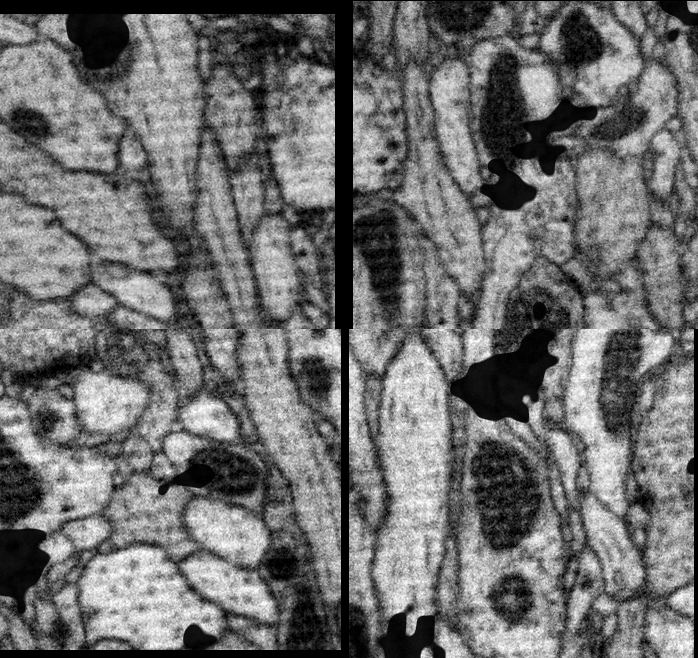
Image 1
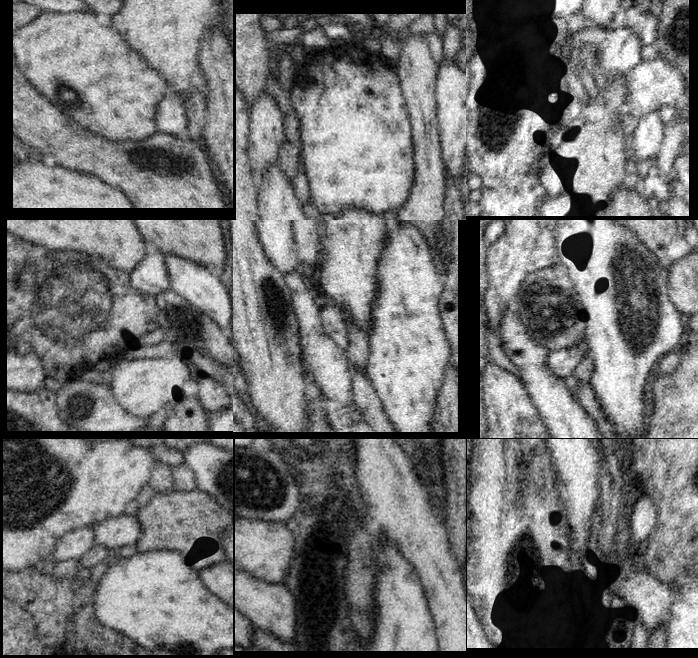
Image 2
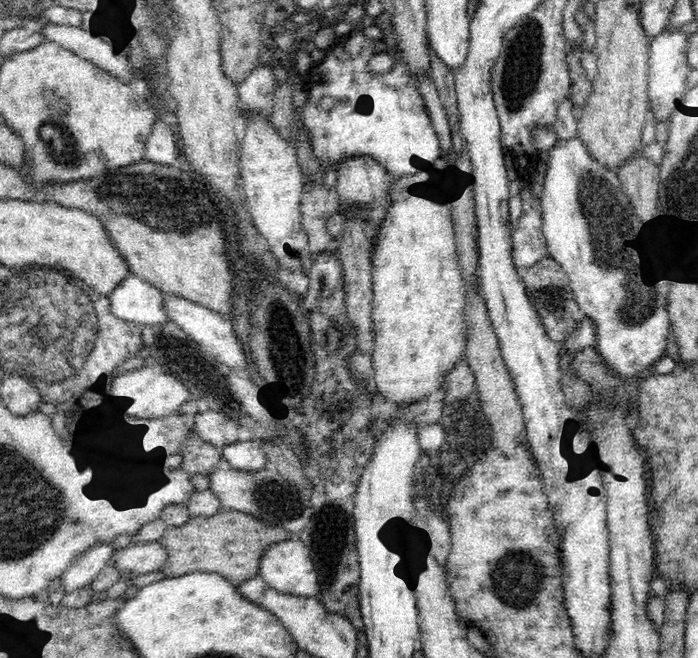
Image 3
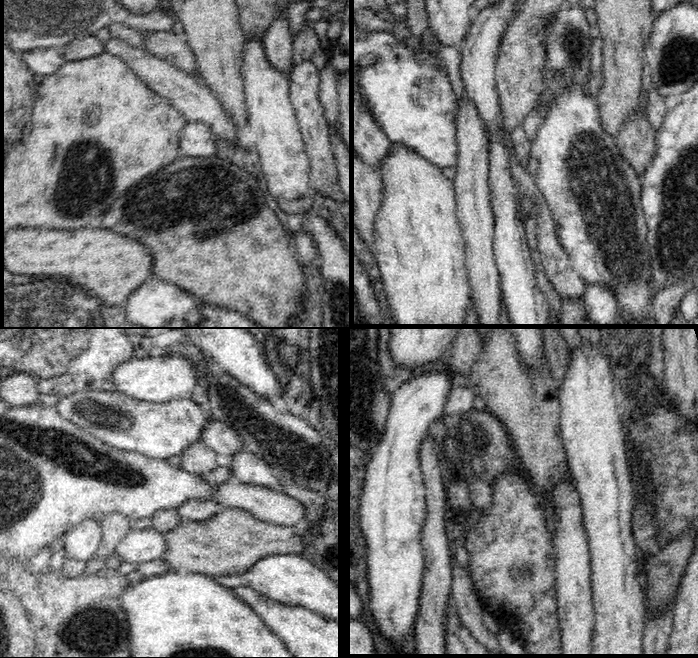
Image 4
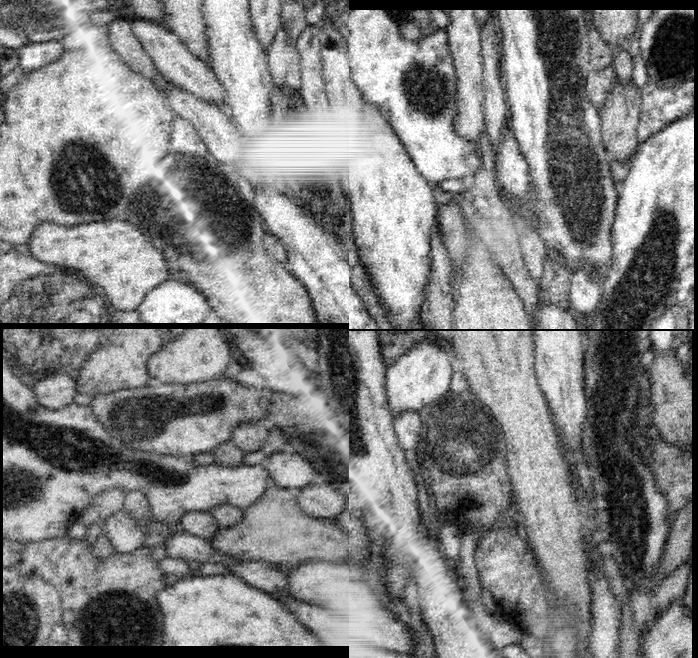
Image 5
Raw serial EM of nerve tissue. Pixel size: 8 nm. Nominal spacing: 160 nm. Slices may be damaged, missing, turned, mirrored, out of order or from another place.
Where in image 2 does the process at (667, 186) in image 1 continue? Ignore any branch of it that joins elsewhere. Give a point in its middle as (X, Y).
(648, 137)

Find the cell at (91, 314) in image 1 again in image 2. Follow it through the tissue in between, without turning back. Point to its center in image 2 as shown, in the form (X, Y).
(152, 276)

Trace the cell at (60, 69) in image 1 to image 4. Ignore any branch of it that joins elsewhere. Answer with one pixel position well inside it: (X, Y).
(135, 138)

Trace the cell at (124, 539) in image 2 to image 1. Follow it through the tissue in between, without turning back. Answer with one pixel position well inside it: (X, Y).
(87, 534)

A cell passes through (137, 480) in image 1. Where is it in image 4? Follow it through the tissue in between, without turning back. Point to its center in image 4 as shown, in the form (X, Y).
(233, 541)

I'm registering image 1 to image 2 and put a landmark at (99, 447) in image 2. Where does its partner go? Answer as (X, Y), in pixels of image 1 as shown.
(81, 448)

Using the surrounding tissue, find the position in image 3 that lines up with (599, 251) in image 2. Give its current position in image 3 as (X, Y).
(601, 252)

